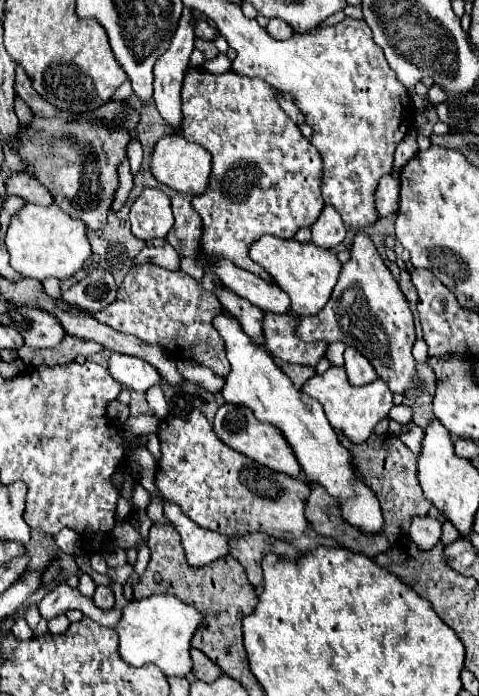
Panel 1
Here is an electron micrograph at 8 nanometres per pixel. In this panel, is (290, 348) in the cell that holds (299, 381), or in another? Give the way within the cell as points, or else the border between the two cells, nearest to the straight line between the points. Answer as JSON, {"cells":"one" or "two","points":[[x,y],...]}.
{"cells":"two","points":[[273,357],[279,358],[284,362],[292,363],[295,365],[299,364],[302,366],[308,365],[315,367]]}

